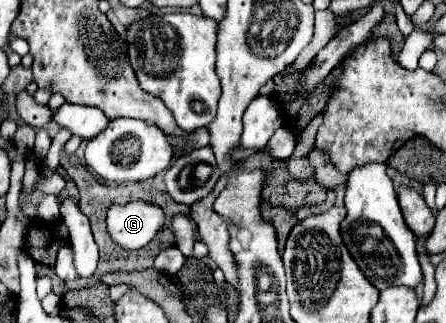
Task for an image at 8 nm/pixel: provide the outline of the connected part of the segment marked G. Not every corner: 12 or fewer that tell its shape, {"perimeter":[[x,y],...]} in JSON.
{"perimeter":[[143,200],[113,204],[109,236],[139,250],[165,226],[165,212]]}

